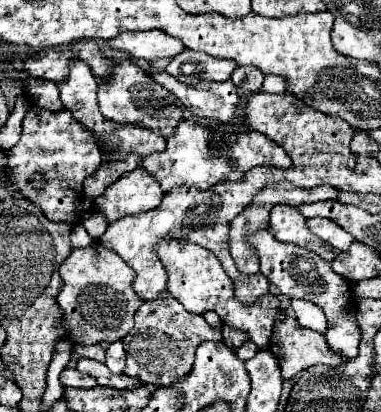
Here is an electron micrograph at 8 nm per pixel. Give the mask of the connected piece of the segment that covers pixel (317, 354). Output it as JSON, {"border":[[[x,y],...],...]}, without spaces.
{"border":[[[292,316],[276,322],[270,336],[270,352],[278,358],[284,380],[294,378],[300,370],[314,364],[338,366],[344,362],[342,356],[328,350],[322,334],[308,328],[296,328],[296,318]]]}

